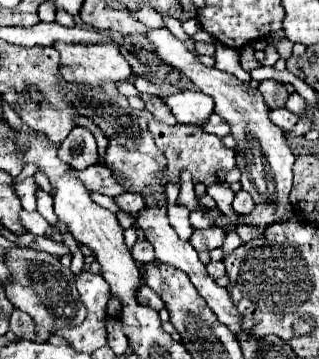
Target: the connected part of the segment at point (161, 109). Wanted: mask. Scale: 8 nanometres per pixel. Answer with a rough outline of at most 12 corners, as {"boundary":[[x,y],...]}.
{"boundary":[[140,94],[144,108],[160,122],[174,124],[168,106],[152,94]]}

